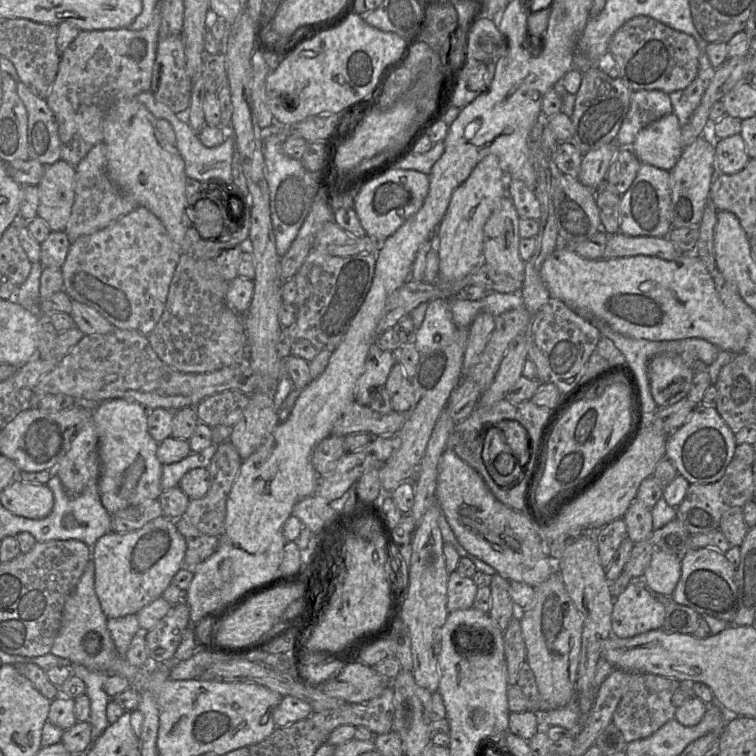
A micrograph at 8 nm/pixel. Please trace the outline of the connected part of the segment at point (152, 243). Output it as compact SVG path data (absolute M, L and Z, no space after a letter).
M144 206L122 216L112 224L89 235L77 238L61 268L64 291L72 299L95 309L114 327L137 330L147 336L161 318L170 283L181 252L157 216Z

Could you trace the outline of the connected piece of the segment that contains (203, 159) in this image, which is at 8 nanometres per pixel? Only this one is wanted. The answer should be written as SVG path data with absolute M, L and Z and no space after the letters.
M151 90L137 95L136 99L157 119L165 119L172 125L176 135L176 146L184 160L185 173L188 178L195 179L200 183L208 182L210 180L219 180L225 184L233 185L231 165L235 152L236 140L232 133L228 133L228 137L221 145L214 148L208 148L201 143L198 138L198 133L196 133L189 124L183 122L166 105L155 99Z

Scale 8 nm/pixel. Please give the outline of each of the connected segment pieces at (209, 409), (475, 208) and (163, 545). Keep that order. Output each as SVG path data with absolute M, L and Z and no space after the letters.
M228 390L203 399L195 410L198 420L210 428L219 425L232 428L240 420L248 401L247 394Z
M488 155L472 170L469 177L453 192L437 233L429 239L438 245L438 278L459 280L483 261L484 226L499 201L507 194L507 176L495 155Z
M156 518L142 528L128 532L110 532L92 547L94 589L107 618L137 614L143 607L162 596L174 575L181 569L186 541L177 531L175 520Z

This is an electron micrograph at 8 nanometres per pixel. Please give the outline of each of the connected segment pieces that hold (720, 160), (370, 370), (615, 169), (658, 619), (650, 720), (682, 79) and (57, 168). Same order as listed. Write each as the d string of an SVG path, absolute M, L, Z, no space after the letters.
M735 134L714 142L716 169L718 173L734 174L742 170L750 157L740 134Z
M376 343L373 344L365 361L364 372L356 383L355 402L368 406L370 401L369 388L371 386L384 386L395 363L391 351L382 350Z
M621 147L608 168L605 183L613 186L622 196L634 181L640 165L630 147Z
M644 580L630 582L614 599L612 634L619 638L631 638L662 629L664 618L665 606L651 594Z
M639 674L632 676L631 683L626 687L626 691L614 711L612 721L622 733L626 743L651 736L665 723L675 718L676 707L672 704L672 696L674 692L679 689L679 686L680 681L655 674Z
M639 15L624 23L611 37L608 51L617 64L618 78L625 80L633 91L661 90L670 94L688 87L699 70L696 40L649 16Z
M63 160L45 166L37 185L40 202L37 217L42 218L51 231L64 231L75 198L75 167Z

